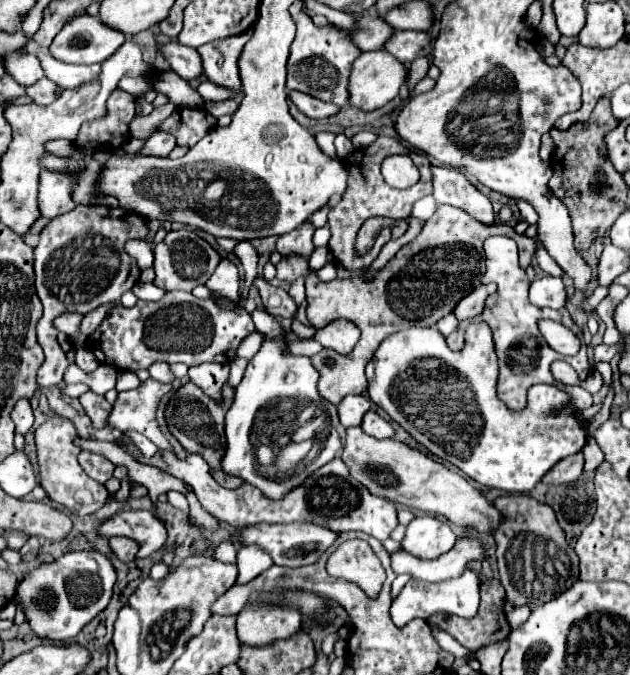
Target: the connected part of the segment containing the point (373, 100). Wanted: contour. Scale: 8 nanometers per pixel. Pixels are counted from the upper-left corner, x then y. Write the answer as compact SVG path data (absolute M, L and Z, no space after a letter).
M386 49L366 51L362 53L362 57L358 57L358 61L354 61L354 69L350 75L350 105L362 111L380 109L398 95L406 77L408 77L408 67L400 63L394 55L390 55Z

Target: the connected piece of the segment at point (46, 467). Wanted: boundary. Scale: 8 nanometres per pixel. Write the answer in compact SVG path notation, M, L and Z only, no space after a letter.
M54 415L48 421L44 421L36 431L36 455L38 455L38 469L40 469L40 485L48 493L48 497L64 507L68 507L74 515L84 517L98 511L108 501L108 491L104 485L90 479L84 469L78 463L80 447L74 445L74 439L78 437L78 431L72 421Z

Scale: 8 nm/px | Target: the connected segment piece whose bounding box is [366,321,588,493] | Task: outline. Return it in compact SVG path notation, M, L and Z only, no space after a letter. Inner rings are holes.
M476 321L466 329L466 347L462 351L452 351L436 327L410 327L398 331L380 343L372 361L366 365L366 379L372 403L382 407L434 457L450 461L484 487L496 487L506 493L528 493L560 459L578 453L586 445L588 421L582 421L578 409L570 405L568 393L556 385L532 385L528 391L528 405L522 411L512 411L502 405L496 395L498 357L492 331L484 321ZM402 385L430 385L430 397L422 393L410 399L406 393L410 389L402 389Z

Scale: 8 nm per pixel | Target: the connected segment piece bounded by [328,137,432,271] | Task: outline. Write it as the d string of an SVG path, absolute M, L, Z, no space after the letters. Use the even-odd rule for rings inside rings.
M378 137L372 145L368 145L364 149L356 149L350 157L346 157L344 165L348 169L348 187L346 187L340 203L336 207L332 207L330 213L328 213L328 227L332 231L330 251L332 251L334 259L342 267L346 267L350 271L356 271L356 269L368 267L378 257L380 249L390 241L390 229L382 229L380 235L374 241L374 247L366 255L358 255L358 251L356 251L356 233L362 227L362 223L368 217L374 217L374 215L382 215L382 217L390 217L390 219L404 219L404 217L408 217L410 211L412 211L412 205L418 199L432 194L432 187L430 187L430 161L428 161L428 157L424 153L404 147L400 143L400 139ZM396 153L408 155L414 161L414 165L418 167L418 171L420 171L420 181L416 185L404 189L404 191L388 187L382 181L382 175L380 175L380 163L382 163L382 159L388 157L388 155L396 155Z

